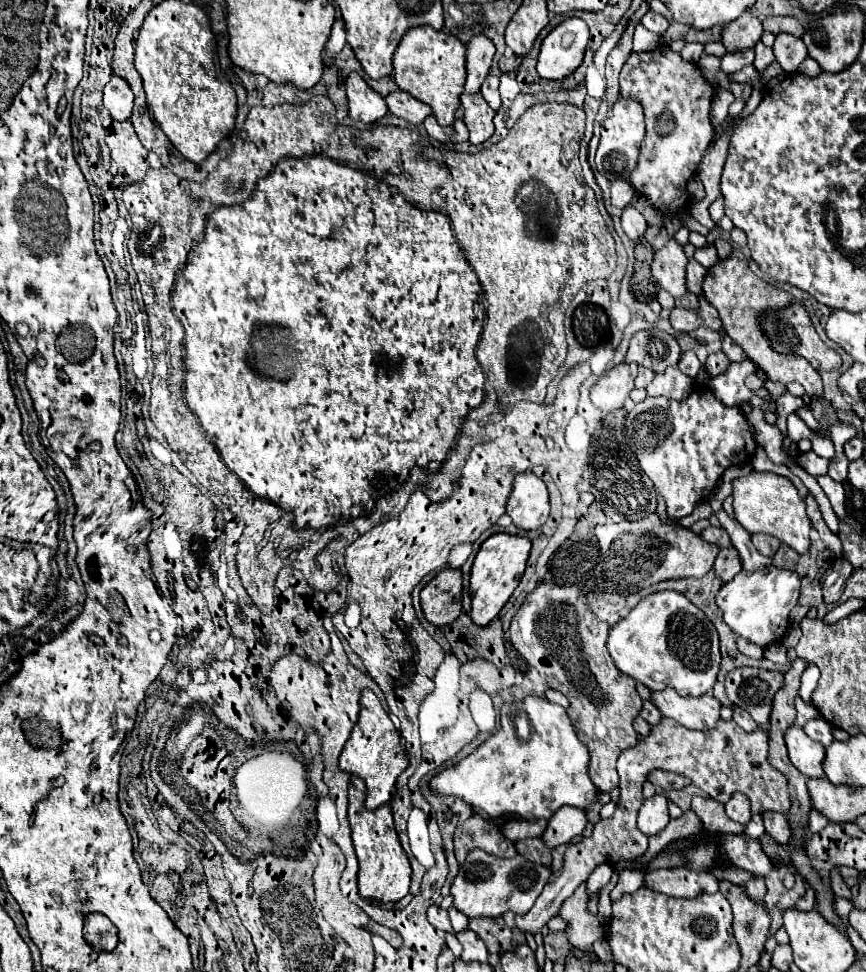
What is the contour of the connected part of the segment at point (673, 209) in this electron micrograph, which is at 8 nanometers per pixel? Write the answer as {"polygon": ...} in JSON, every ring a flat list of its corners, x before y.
{"polygon":[[665,43,653,51,633,51,623,65,619,83,621,97,635,99,643,107,647,125,647,137,641,143,639,161,629,183,637,193,645,195,655,209,665,215,677,215,689,205,687,181,695,175,701,157,715,139,709,121,715,87,703,79,695,63,685,61]]}

